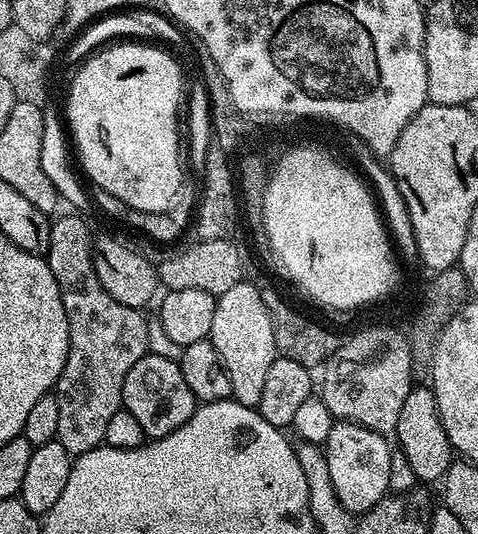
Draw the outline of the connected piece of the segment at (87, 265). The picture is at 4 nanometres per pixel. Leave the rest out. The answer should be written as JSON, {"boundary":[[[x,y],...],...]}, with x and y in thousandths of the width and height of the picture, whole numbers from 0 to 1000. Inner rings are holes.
{"boundary":[[[151,401],[159,404],[130,404],[123,403],[119,410],[111,414],[105,421],[105,459],[100,461],[100,468],[92,474],[92,485],[103,491],[105,504],[109,506],[109,513],[117,521],[117,536],[126,536],[126,558],[134,566],[134,588],[142,588],[142,618],[146,620],[146,646],[142,648],[142,670],[134,678],[134,693],[126,700],[126,708],[121,710],[121,717],[117,721],[117,740],[121,743],[121,751],[126,753],[126,798],[121,800],[121,815],[119,824],[126,828],[126,835],[134,835],[134,843],[142,843],[142,850],[149,858],[161,858],[165,854],[176,852],[180,846],[188,846],[195,839],[207,837],[218,826],[218,803],[224,801],[228,787],[234,783],[234,775],[243,775],[255,764],[255,732],[259,730],[259,708],[268,708],[268,693],[276,693],[276,685],[285,685],[285,678],[293,678],[297,667],[305,665],[310,654],[314,650],[314,642],[310,640],[310,599],[308,594],[297,594],[299,586],[291,582],[291,579],[278,577],[276,573],[259,573],[259,566],[251,566],[243,558],[234,558],[234,551],[226,551],[226,543],[218,543],[218,536],[209,536],[209,528],[201,521],[201,506],[197,504],[197,476],[192,470],[192,440],[188,442],[188,427],[178,419],[176,414],[169,412],[169,403]]]}

